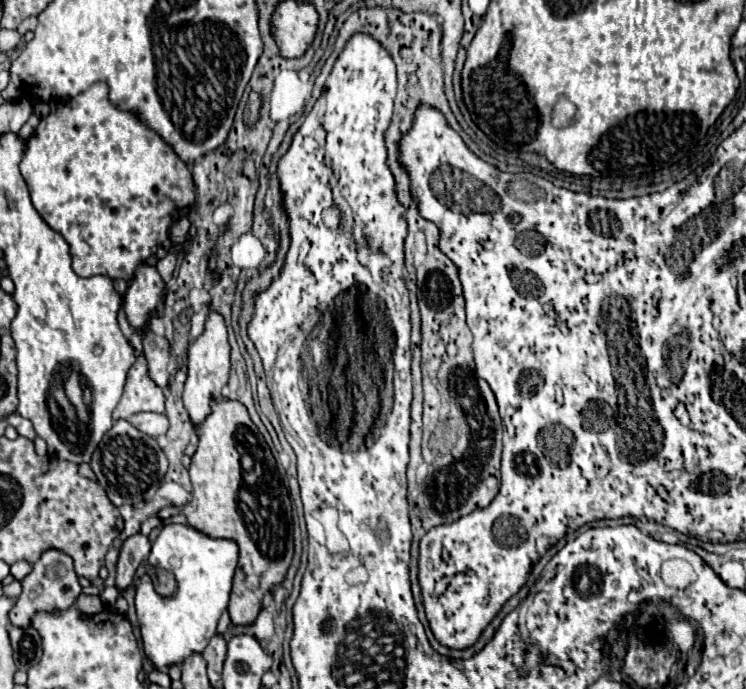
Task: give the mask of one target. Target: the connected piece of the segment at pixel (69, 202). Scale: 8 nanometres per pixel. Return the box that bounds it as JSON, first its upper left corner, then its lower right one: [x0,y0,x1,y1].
[20,82,198,280]

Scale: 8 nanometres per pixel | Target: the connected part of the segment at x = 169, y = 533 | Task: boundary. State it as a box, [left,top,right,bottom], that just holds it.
[136,524,238,672]

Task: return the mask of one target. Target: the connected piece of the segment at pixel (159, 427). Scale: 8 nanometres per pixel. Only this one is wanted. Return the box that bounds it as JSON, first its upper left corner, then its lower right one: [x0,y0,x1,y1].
[128,412,168,438]

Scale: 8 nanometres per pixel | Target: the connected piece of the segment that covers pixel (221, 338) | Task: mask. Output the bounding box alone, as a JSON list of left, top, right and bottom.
[184,312,230,428]

